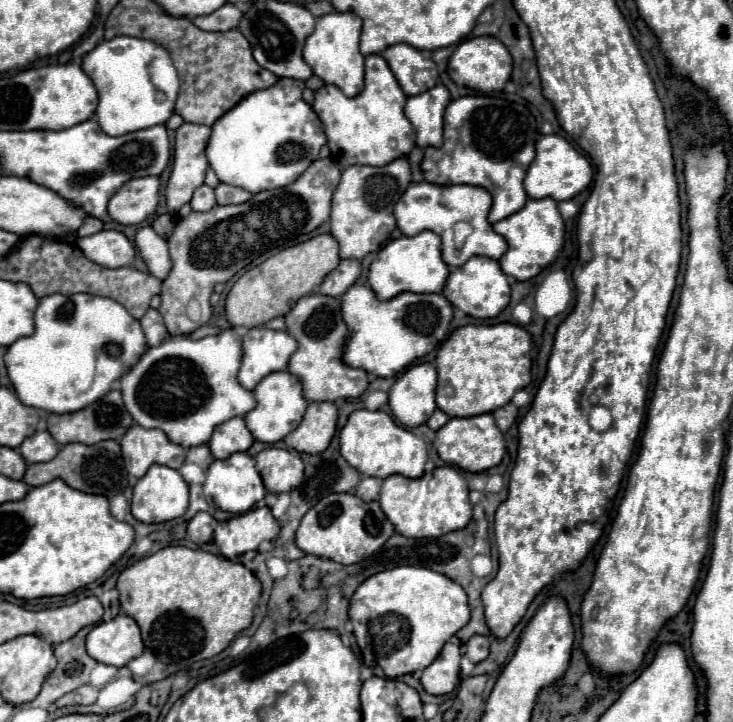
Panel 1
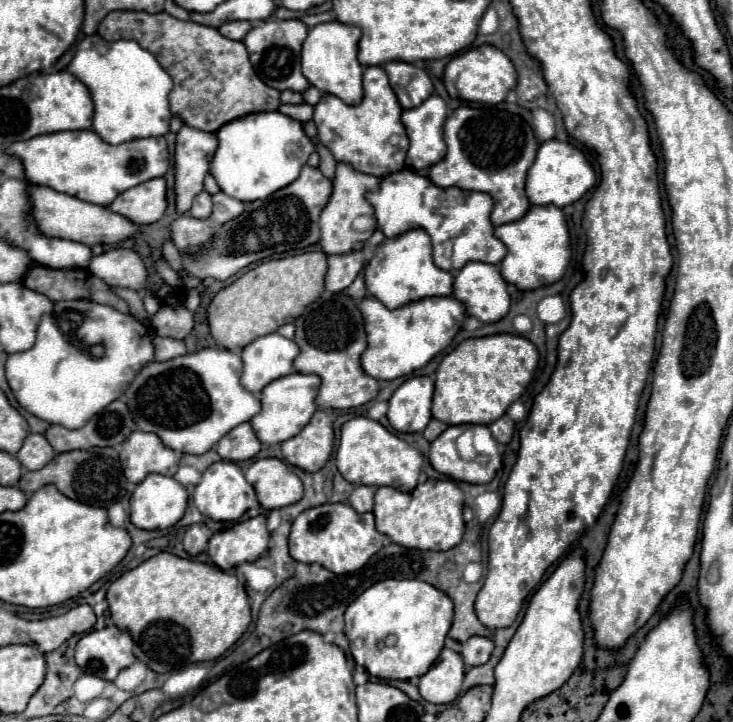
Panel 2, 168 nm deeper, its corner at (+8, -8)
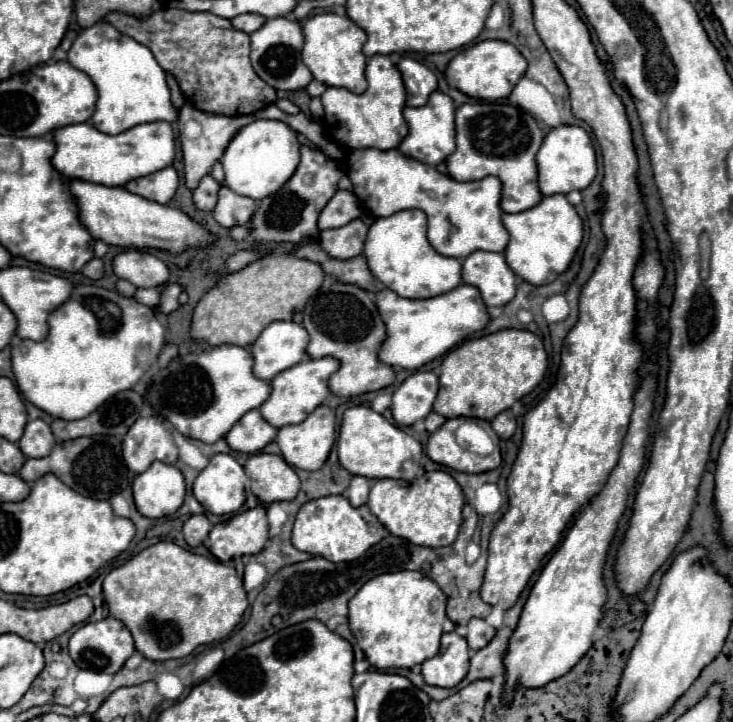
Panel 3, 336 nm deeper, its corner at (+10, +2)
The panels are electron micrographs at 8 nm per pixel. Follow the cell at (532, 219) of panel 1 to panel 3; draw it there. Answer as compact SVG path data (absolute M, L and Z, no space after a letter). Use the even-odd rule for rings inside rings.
M564 194L546 196L538 206L518 214L504 214L502 220L510 232L510 242L504 250L506 262L522 280L536 286L550 284L568 270L584 236L584 224Z

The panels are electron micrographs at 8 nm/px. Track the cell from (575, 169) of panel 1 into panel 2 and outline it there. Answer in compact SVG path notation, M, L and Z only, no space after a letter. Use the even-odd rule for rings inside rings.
M548 140L538 146L536 160L528 170L526 196L532 204L554 204L558 208L564 208L580 200L594 184L596 174L580 150L576 150L572 144L566 142Z

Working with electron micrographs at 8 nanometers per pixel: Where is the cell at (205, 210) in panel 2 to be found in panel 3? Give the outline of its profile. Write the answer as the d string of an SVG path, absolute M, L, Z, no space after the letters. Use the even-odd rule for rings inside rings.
M204 176L198 184L198 188L194 190L194 204L204 210L204 212L212 212L216 202L218 202L218 190L220 190L220 182L216 182L212 176Z

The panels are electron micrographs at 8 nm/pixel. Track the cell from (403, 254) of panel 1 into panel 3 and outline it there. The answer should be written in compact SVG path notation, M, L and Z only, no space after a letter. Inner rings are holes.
M402 210L388 218L376 218L370 226L364 256L372 274L402 298L432 298L454 290L462 282L462 262L438 254L426 238L426 214Z

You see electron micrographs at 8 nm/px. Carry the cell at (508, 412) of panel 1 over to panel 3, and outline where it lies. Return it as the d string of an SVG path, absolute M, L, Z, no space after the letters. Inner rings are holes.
M510 410L498 414L498 416L492 420L492 428L494 428L494 432L498 434L498 438L502 438L502 440L512 438L512 434L514 434L514 430L516 430L516 418L514 418L514 414L512 414Z

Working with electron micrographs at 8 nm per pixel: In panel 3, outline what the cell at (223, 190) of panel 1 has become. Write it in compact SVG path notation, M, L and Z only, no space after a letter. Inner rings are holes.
M222 186L218 204L216 204L212 214L214 214L214 218L220 226L232 228L232 226L248 224L250 218L254 216L254 212L256 212L256 206L258 206L256 200L252 200L248 196L234 194L230 188Z

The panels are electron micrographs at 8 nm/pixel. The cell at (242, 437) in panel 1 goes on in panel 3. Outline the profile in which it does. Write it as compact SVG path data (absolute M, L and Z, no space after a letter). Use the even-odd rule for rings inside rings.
M250 410L226 434L226 442L228 442L228 446L232 450L246 452L246 454L256 454L266 444L270 444L276 434L278 434L278 428L274 428L272 424L268 424L262 418L260 410Z

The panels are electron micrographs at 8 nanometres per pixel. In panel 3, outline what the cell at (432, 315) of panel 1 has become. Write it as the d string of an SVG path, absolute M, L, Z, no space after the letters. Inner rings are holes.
M460 284L458 288L428 298L428 300L410 300L398 296L394 290L380 290L376 294L378 312L382 312L382 320L386 324L386 342L380 348L380 360L394 368L408 368L416 370L434 358L450 352L458 346L464 338L474 332L480 332L488 326L490 314L486 304L480 300L478 288L470 284Z

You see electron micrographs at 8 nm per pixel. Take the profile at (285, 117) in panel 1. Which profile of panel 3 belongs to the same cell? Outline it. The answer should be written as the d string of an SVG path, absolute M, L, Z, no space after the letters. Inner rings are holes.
M254 120L238 130L220 162L226 172L224 186L240 196L262 200L276 194L296 172L300 162L300 142L296 132L278 120Z

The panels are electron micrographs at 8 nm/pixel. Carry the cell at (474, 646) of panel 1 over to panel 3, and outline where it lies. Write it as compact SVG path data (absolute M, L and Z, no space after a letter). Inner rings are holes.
M472 618L468 622L468 634L466 634L466 640L468 640L470 650L484 648L494 638L494 634L496 634L496 628L492 628L486 620Z

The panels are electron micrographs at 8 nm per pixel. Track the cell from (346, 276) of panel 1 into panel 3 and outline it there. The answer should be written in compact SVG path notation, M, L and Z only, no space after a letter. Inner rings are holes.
M354 218L346 226L320 232L320 246L332 258L348 260L348 258L354 258L354 256L362 254L366 234L368 234L368 226L360 218Z

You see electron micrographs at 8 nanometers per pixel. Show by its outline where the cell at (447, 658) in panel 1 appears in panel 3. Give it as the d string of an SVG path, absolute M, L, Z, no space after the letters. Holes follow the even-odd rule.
M456 632L442 634L440 652L422 664L422 676L428 684L440 688L454 688L468 674L470 650L466 638Z

